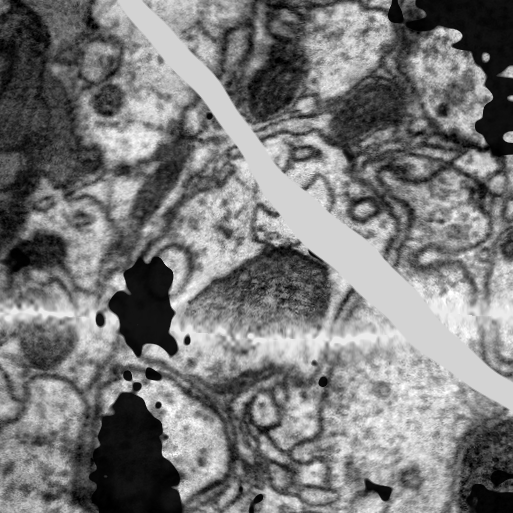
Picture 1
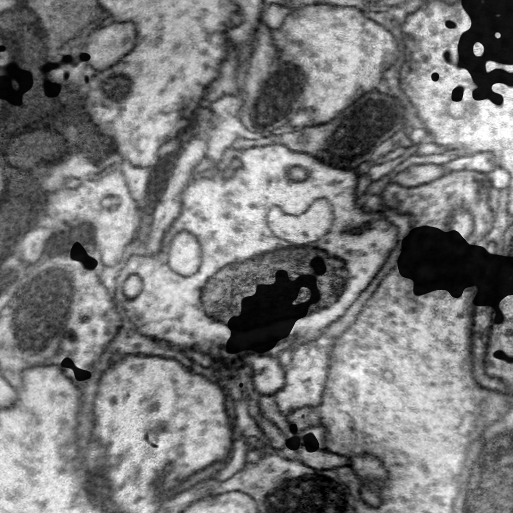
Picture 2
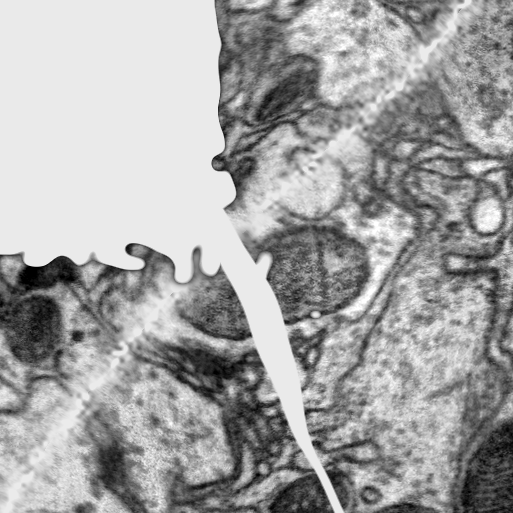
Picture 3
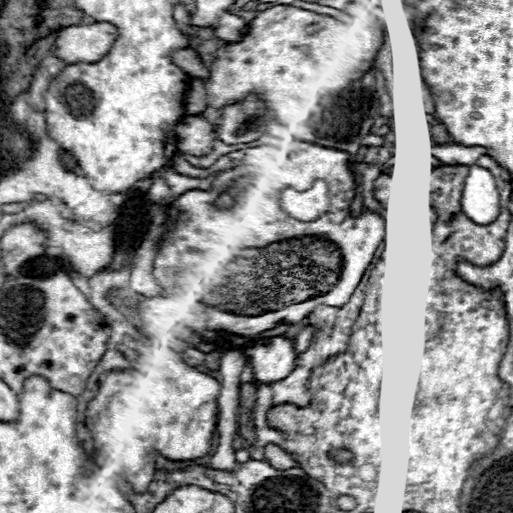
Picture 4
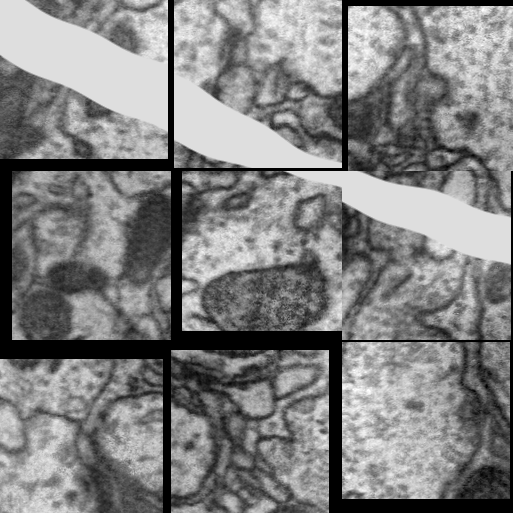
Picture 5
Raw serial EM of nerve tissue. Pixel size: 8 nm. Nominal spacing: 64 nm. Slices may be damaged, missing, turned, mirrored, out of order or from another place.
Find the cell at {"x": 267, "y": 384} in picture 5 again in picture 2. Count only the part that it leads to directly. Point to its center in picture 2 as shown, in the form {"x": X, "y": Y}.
{"x": 269, "y": 377}

